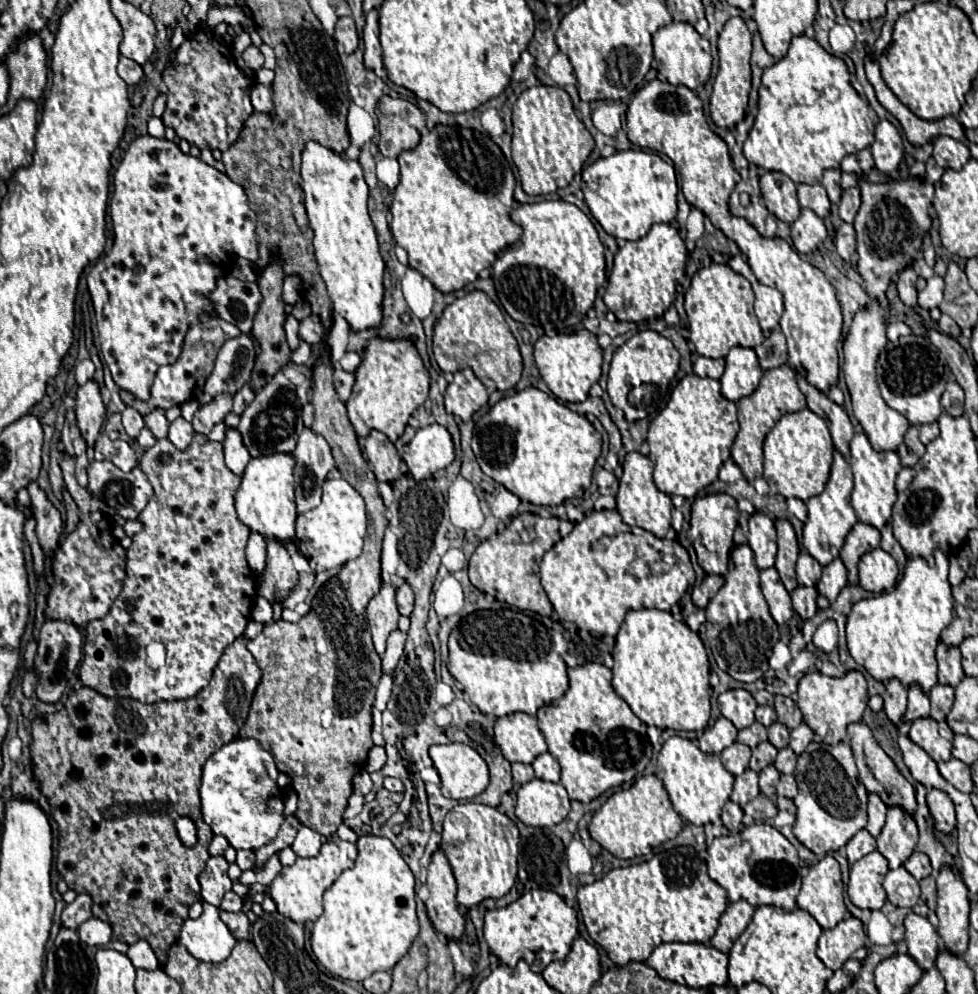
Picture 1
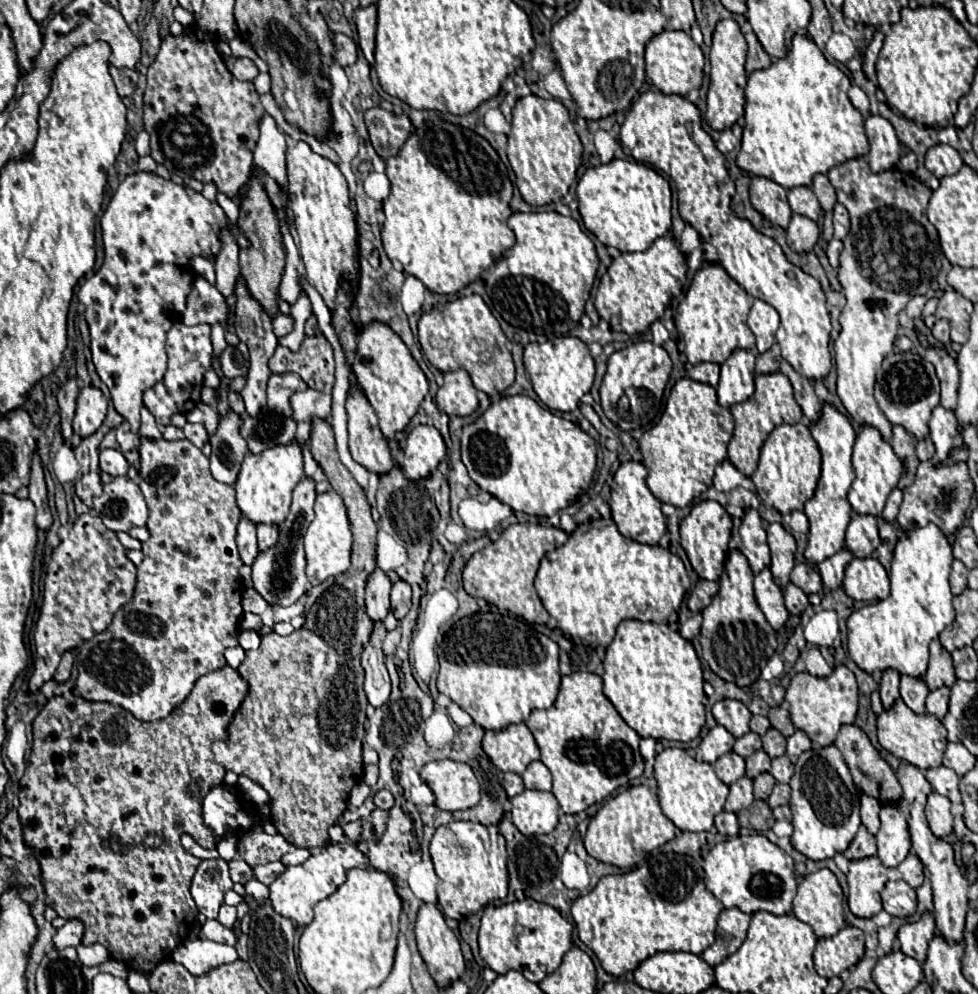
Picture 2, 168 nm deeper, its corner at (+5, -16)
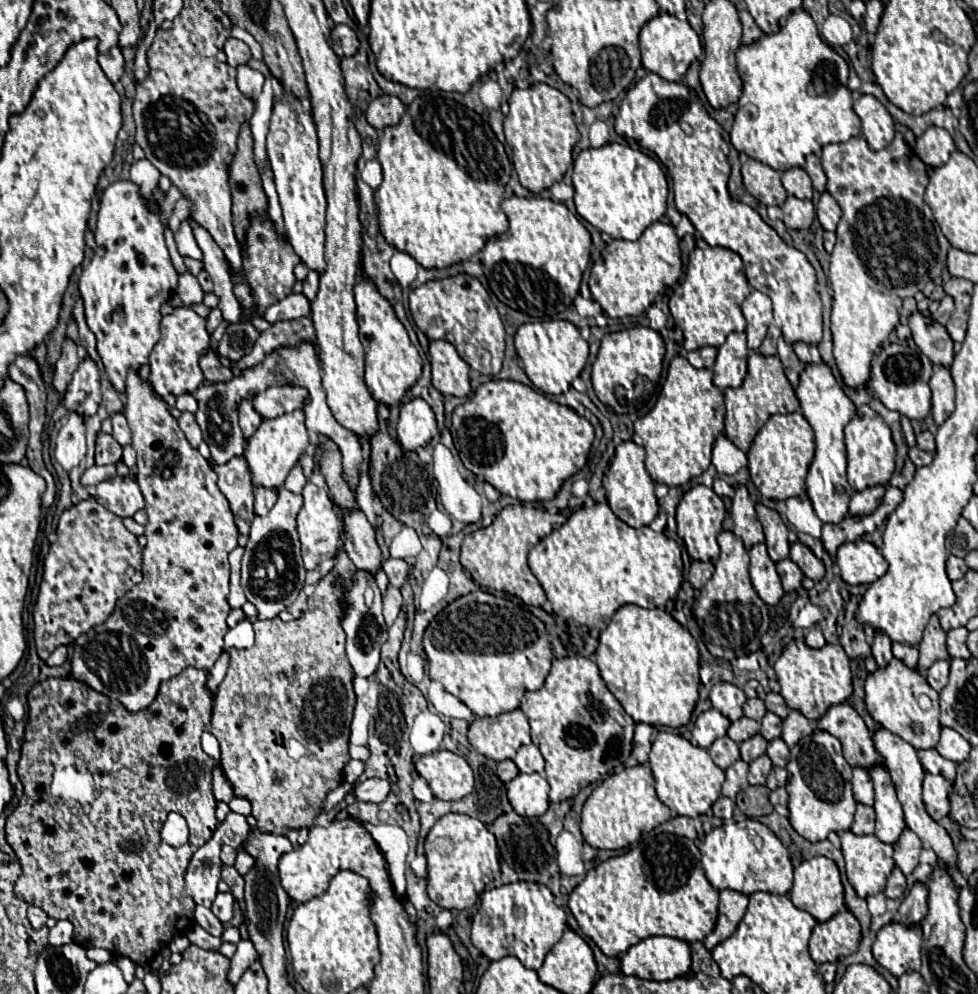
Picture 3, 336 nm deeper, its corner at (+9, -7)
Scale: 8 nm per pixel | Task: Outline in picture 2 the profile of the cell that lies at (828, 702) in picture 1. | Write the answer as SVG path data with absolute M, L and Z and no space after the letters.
M837 666L833 674L827 678L815 678L807 672L797 674L787 688L785 700L789 702L789 714L795 728L803 730L813 744L817 742L819 746L831 746L839 734L839 728L855 722L859 694L857 694L857 682L853 672L845 666Z

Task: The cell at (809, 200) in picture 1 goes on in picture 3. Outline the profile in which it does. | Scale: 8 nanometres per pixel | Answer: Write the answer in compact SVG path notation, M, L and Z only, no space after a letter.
M793 167L793 169L783 171L781 181L783 181L783 187L787 189L789 195L795 195L799 199L811 199L811 193L813 193L811 179L801 167Z

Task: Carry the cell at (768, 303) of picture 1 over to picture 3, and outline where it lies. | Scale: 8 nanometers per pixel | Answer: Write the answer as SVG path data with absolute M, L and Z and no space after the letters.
M751 289L747 299L741 303L741 311L747 319L747 329L745 329L747 347L757 349L767 335L767 327L773 321L771 299L765 293L761 293L757 289Z

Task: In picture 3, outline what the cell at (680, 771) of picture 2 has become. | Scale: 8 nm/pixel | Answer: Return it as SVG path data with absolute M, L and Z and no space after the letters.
M659 731L649 753L649 765L655 777L657 797L677 815L699 817L707 813L721 795L725 771L713 763L713 759L703 747L691 745L681 735Z

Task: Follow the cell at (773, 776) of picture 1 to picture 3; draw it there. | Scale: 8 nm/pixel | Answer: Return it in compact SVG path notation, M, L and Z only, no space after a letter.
M761 755L759 759L753 759L749 763L749 783L751 785L765 785L765 779L771 771L771 759L767 755Z

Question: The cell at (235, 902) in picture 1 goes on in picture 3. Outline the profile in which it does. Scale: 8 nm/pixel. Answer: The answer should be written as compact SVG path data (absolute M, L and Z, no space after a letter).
M217 893L215 901L211 905L211 911L215 913L215 917L221 923L231 921L231 917L233 917L233 895L231 893Z

